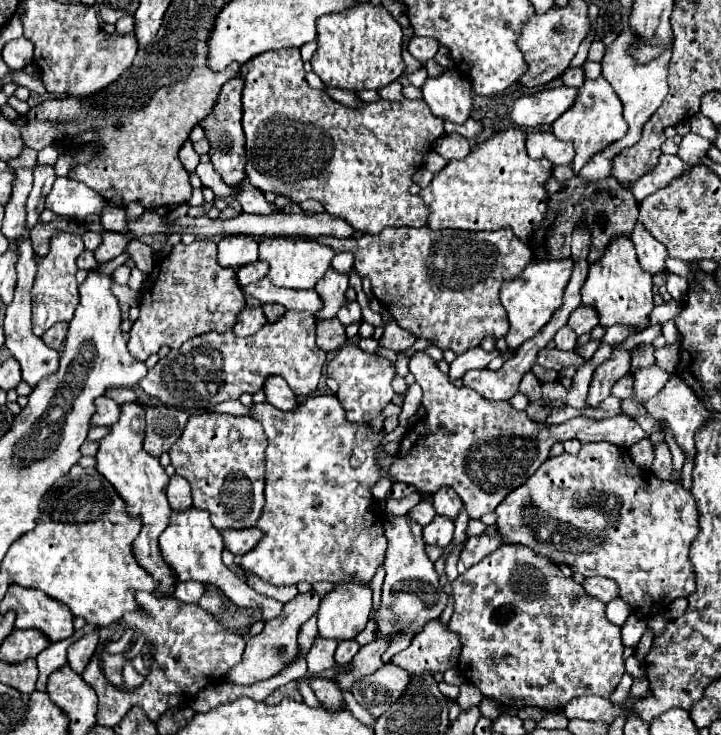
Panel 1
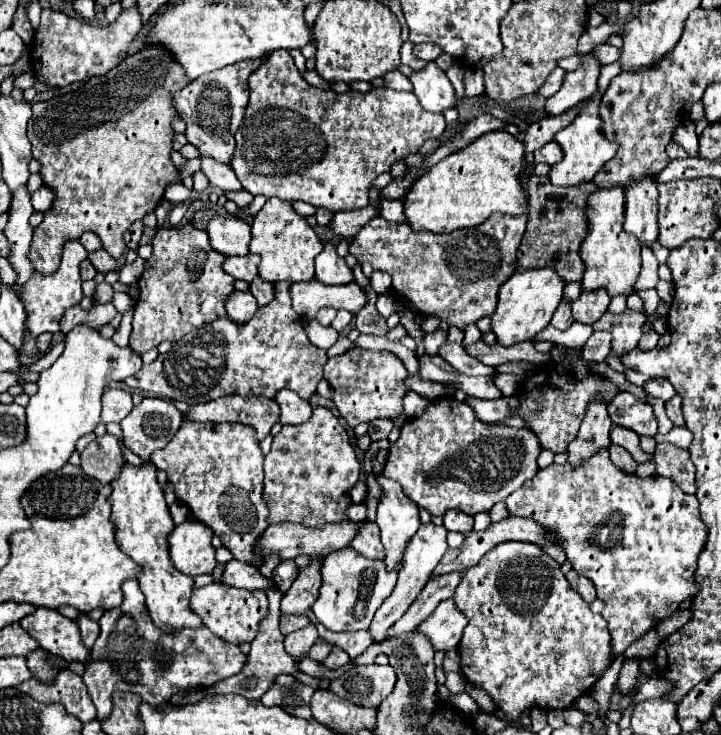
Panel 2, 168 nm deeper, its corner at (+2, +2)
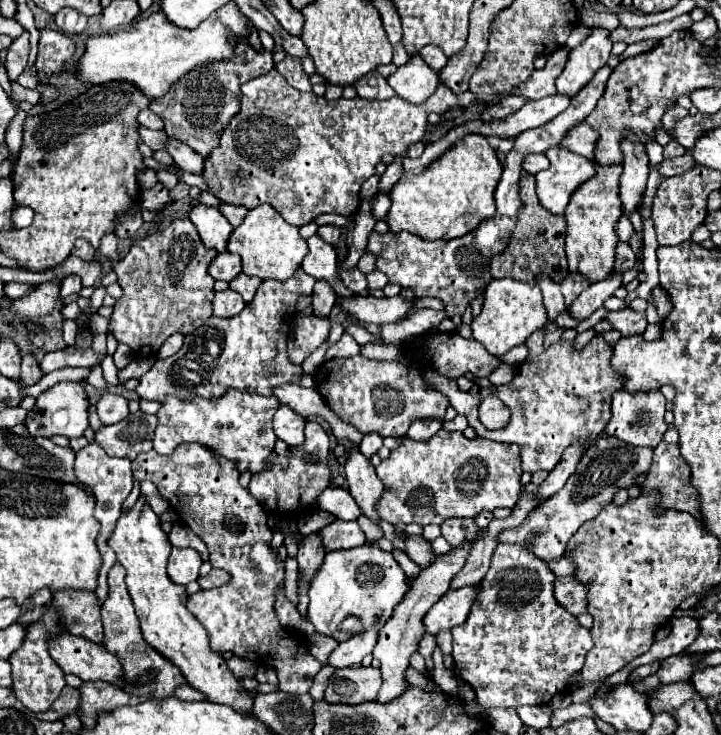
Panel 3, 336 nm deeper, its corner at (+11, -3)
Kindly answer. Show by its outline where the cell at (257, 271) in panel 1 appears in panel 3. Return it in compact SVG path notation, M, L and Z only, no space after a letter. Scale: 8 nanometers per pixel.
M218 253L216 259L210 263L210 271L208 271L214 279L222 279L222 281L232 281L238 273L242 273L242 263L240 263L240 255L232 255L232 253Z

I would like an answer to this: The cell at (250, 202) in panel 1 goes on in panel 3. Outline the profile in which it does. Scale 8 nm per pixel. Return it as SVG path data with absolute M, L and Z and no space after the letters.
M170 139L168 143L168 153L174 157L176 165L188 173L194 173L194 175L202 175L204 171L204 157L198 155L196 151L192 151L190 147L186 147L184 143L176 141L176 139Z

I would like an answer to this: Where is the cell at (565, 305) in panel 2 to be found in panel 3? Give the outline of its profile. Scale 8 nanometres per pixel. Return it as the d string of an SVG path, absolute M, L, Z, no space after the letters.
M540 277L540 283L538 285L540 285L542 295L544 295L544 305L548 309L548 319L550 321L556 321L556 317L566 311L566 303L564 303L564 297L560 293L560 285L552 283L546 277Z

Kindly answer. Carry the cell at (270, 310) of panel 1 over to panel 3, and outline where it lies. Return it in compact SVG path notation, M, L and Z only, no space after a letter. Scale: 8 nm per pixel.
M240 273L234 281L230 281L230 289L238 291L238 293L242 295L242 299L244 299L246 303L250 303L250 301L254 299L256 289L260 287L260 283L262 283L260 279L256 279L256 277L248 277L248 275Z

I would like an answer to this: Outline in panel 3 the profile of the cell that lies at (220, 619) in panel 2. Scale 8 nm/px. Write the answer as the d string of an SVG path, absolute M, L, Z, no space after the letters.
M186 443L176 447L172 455L160 455L154 449L148 453L140 453L132 461L132 471L138 481L150 479L160 495L176 509L182 523L188 525L208 547L210 563L212 567L222 567L232 575L228 585L222 585L218 589L199 590L197 593L188 596L187 609L204 625L208 631L210 647L216 653L232 651L238 657L266 663L278 671L278 689L286 693L308 693L312 687L314 675L320 671L322 663L318 663L304 641L296 637L296 645L284 645L282 641L290 639L290 633L278 623L274 615L274 591L284 581L284 563L276 561L276 555L270 547L272 531L266 523L266 513L262 511L260 503L248 493L246 487L240 485L240 471L236 471L234 463L228 463L228 459L220 459L220 455L212 455L206 447L200 447L200 443Z

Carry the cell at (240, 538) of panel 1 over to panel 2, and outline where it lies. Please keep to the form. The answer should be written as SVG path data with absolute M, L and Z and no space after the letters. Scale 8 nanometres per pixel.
M279 522L279 524L271 524L265 534L261 536L261 550L265 556L269 556L271 552L281 554L281 558L295 558L299 554L307 554L307 556L319 556L325 558L327 554L345 548L351 538L357 536L359 524L357 522L327 522L323 526L303 526L303 524L293 524L293 522Z

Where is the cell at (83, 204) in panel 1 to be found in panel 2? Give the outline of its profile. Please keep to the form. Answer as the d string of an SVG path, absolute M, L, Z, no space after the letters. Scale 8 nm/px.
M47 186L39 188L39 190L31 196L31 204L33 204L35 212L45 212L45 210L49 210L51 202L53 202L53 190L47 190Z

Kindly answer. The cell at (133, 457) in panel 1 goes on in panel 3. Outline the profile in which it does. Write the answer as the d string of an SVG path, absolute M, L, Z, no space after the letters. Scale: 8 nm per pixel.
M140 497L132 509L122 511L120 519L116 521L116 529L108 537L108 545L114 549L120 565L126 569L126 585L146 643L170 659L184 673L188 683L202 691L210 701L230 705L240 713L252 713L252 695L244 693L242 683L226 667L224 657L210 649L204 627L186 609L186 587L176 585L166 575L166 561L172 545L160 527L158 515L150 509L144 497Z

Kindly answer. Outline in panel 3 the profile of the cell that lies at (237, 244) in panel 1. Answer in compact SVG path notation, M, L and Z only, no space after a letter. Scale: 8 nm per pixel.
M198 205L198 207L194 207L194 209L190 211L190 221L196 225L204 247L216 249L218 253L224 253L224 251L226 251L228 237L232 235L234 227L232 227L230 221L218 211L218 207Z

